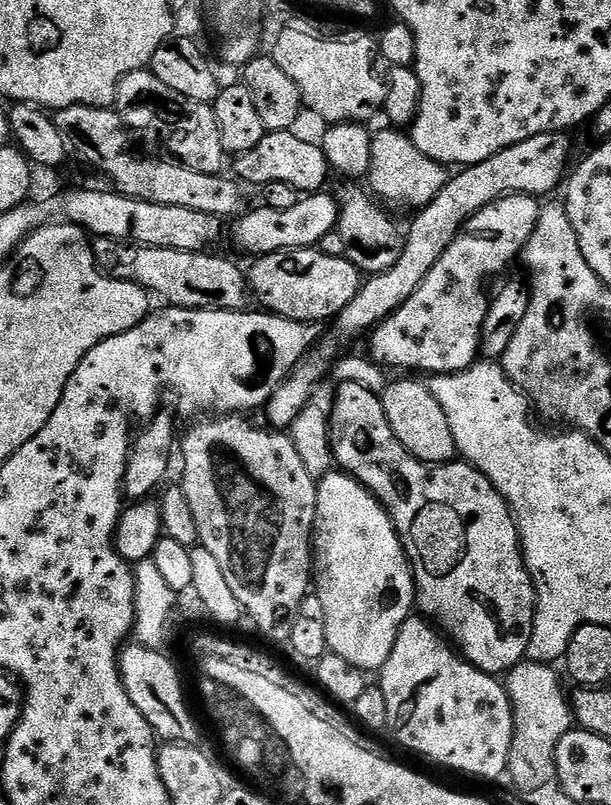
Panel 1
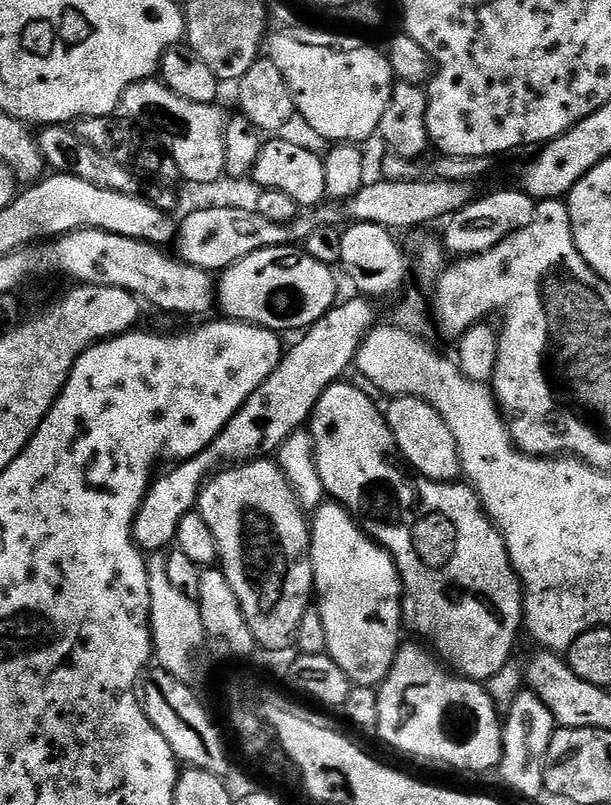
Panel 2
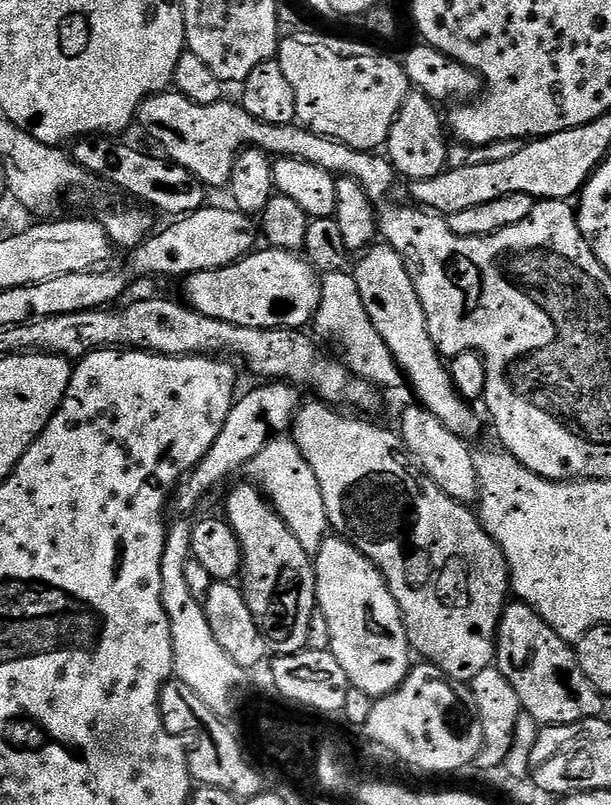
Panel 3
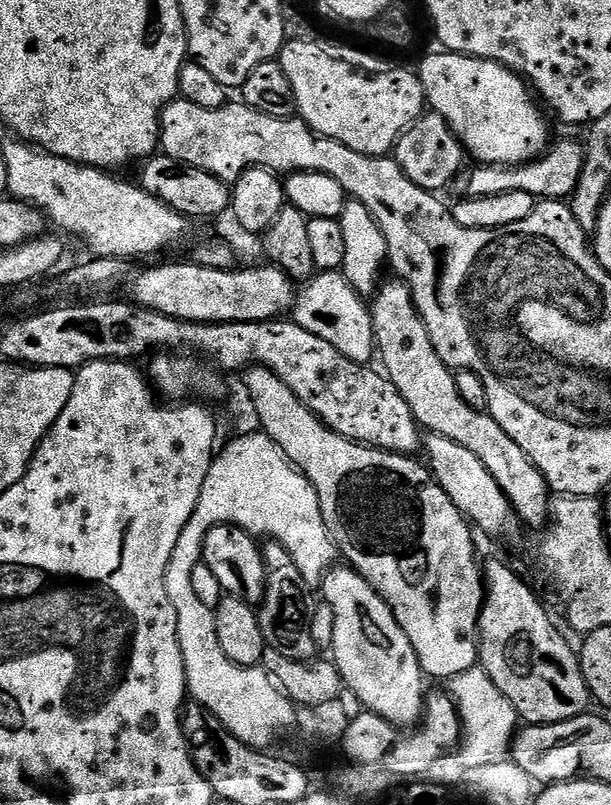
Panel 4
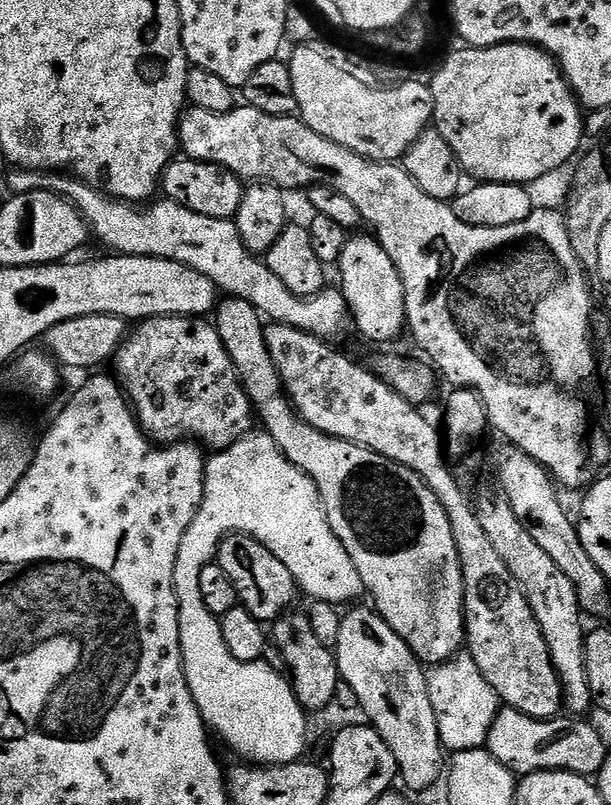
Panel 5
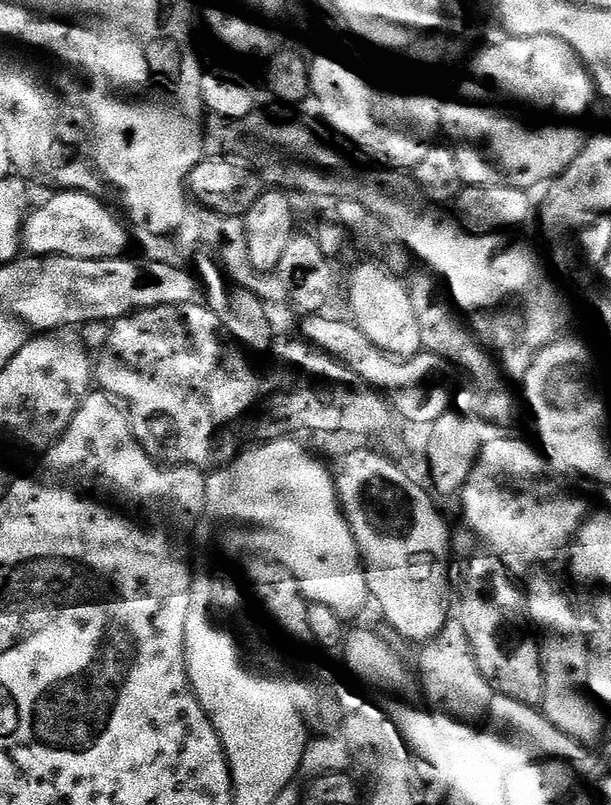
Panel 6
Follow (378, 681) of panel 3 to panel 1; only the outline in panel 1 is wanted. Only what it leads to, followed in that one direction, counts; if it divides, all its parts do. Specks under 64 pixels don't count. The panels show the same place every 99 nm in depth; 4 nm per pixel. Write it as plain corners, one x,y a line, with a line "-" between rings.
327,472
316,486
314,592
326,614
330,652
358,669
379,670
390,658
398,630
413,615
416,579
386,510
347,472

